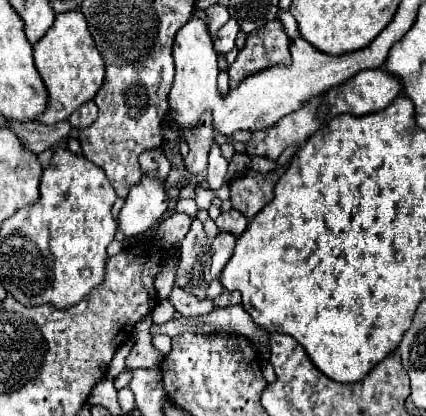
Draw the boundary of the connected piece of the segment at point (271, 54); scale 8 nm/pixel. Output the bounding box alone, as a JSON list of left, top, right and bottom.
[227,20,291,88]

